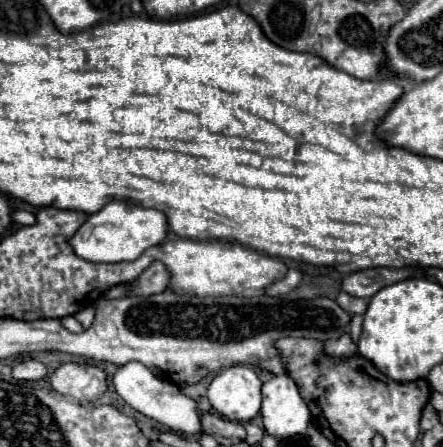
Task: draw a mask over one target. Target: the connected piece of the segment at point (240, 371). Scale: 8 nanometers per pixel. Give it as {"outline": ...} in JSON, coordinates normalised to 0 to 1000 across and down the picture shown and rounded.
{"outline":[[[521,817],[485,839],[467,888],[499,933],[553,946],[589,915],[589,848],[558,817]]]}

